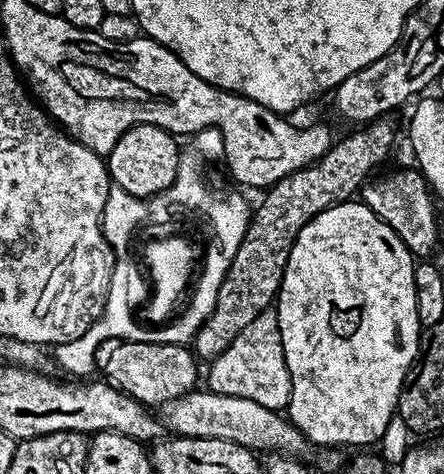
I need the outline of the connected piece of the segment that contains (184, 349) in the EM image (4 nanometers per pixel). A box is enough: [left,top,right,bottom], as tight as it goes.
[103,339,197,407]

